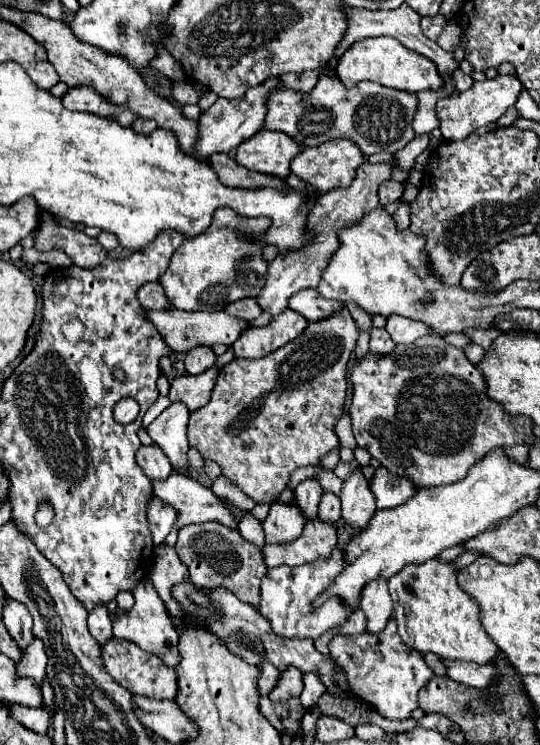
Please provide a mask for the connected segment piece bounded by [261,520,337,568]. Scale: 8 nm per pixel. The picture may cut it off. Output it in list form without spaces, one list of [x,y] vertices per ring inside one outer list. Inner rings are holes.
[[[321,520],[307,522],[303,528],[303,534],[291,542],[291,544],[265,544],[261,548],[265,566],[301,566],[307,562],[313,562],[317,558],[327,558],[331,550],[337,546],[337,526],[323,524]]]

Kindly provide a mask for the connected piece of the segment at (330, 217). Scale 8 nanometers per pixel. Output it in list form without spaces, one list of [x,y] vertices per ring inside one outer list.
[[[361,164],[357,168],[357,176],[351,182],[351,186],[347,188],[335,188],[327,194],[317,196],[315,206],[309,210],[307,214],[307,232],[311,234],[311,242],[307,242],[305,246],[301,246],[299,250],[291,250],[291,252],[281,252],[275,256],[275,260],[269,262],[269,272],[267,272],[267,284],[261,292],[259,306],[265,312],[271,312],[273,316],[281,314],[287,308],[287,300],[303,290],[303,288],[317,288],[317,284],[321,282],[321,274],[327,268],[329,260],[333,258],[333,254],[339,248],[339,232],[343,228],[349,228],[353,224],[359,224],[363,216],[367,216],[371,210],[375,210],[379,206],[377,200],[377,188],[383,180],[391,178],[391,168],[393,164]]]

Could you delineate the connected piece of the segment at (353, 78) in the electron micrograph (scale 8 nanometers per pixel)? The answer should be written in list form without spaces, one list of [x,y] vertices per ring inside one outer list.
[[[387,36],[379,38],[365,38],[355,42],[341,58],[337,64],[337,76],[339,80],[347,86],[353,88],[355,84],[363,80],[371,80],[395,90],[407,90],[407,92],[419,92],[419,90],[435,90],[443,86],[443,78],[439,76],[435,64],[427,60],[425,56],[419,56],[417,52],[411,52],[403,48],[397,40],[391,40]]]

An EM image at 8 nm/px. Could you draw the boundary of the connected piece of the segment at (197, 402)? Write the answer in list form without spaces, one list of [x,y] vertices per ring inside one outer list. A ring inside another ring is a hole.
[[[213,368],[199,376],[179,376],[171,382],[169,400],[185,404],[189,410],[199,410],[209,402],[211,392],[215,388],[215,380],[217,370]]]

